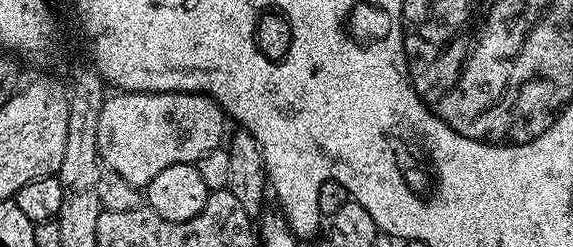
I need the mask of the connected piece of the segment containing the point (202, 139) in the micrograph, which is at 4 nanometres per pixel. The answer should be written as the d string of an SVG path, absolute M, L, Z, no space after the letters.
M128 91L114 94L106 96L103 111L99 111L99 157L104 168L119 171L132 185L149 185L163 167L194 164L207 151L218 148L226 136L227 114L206 94Z

